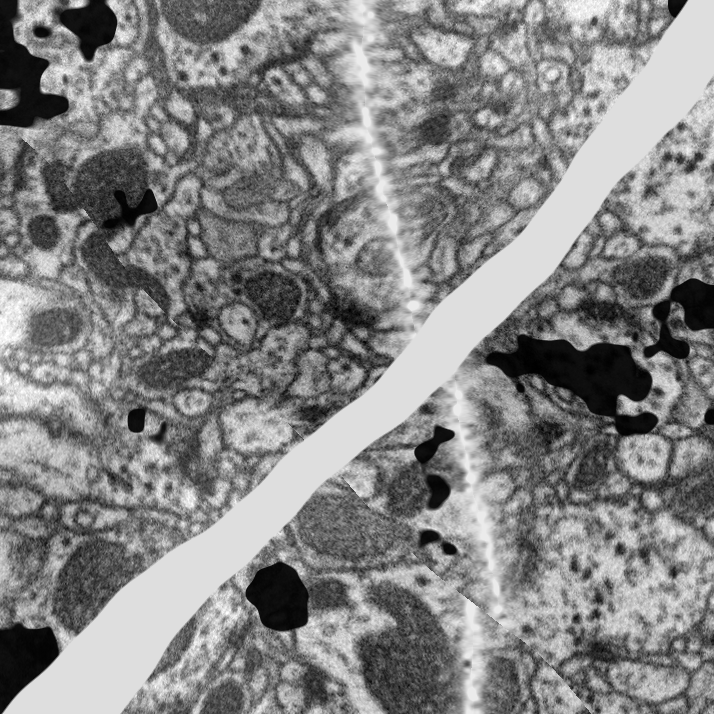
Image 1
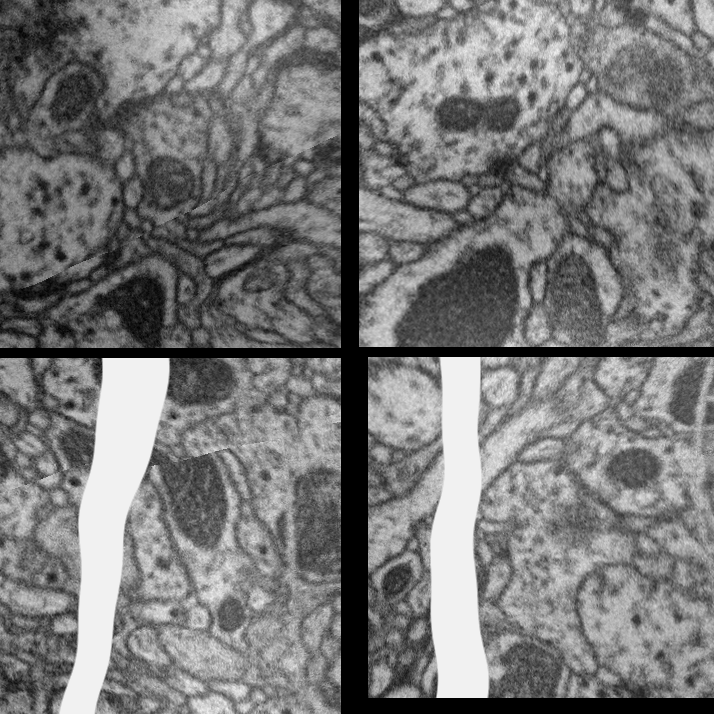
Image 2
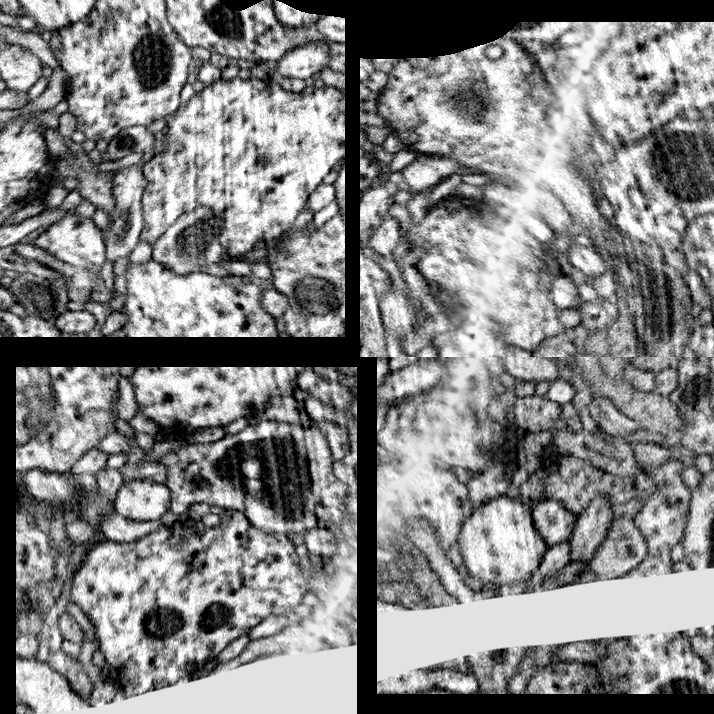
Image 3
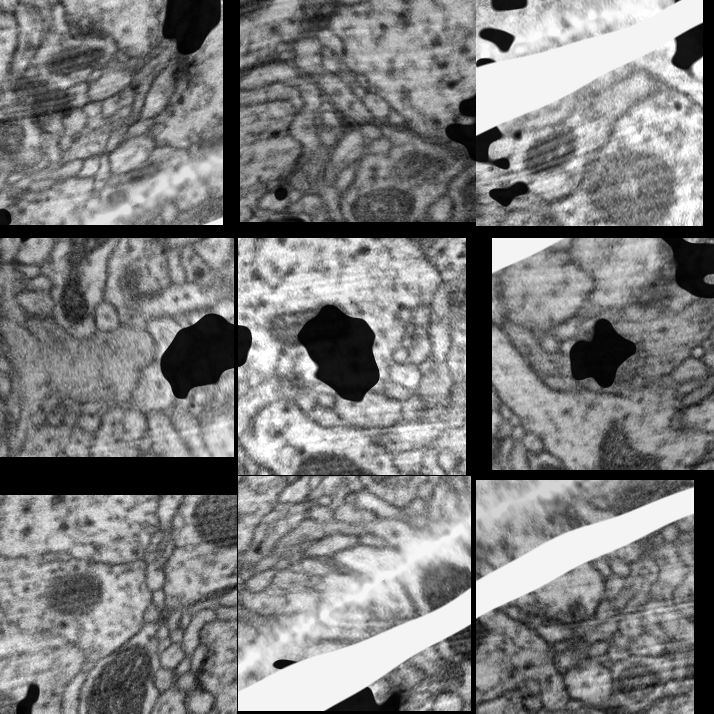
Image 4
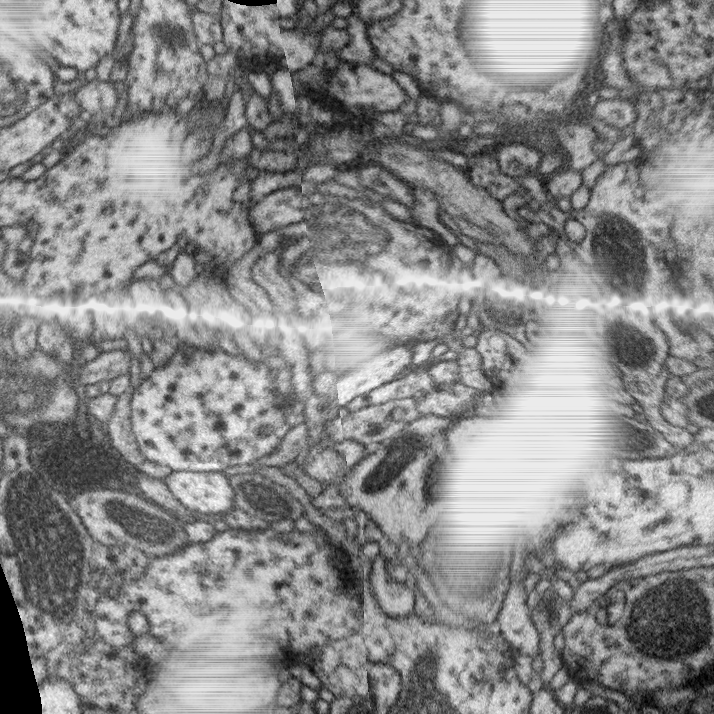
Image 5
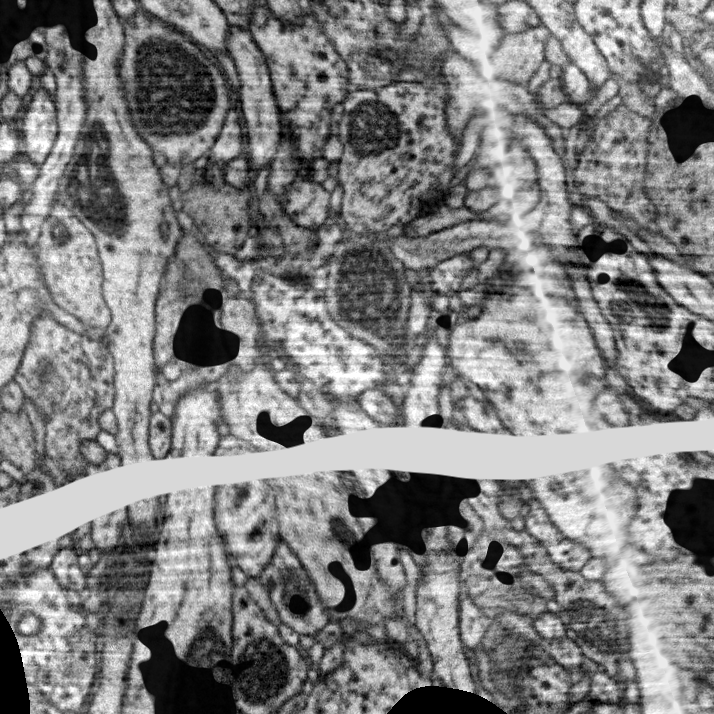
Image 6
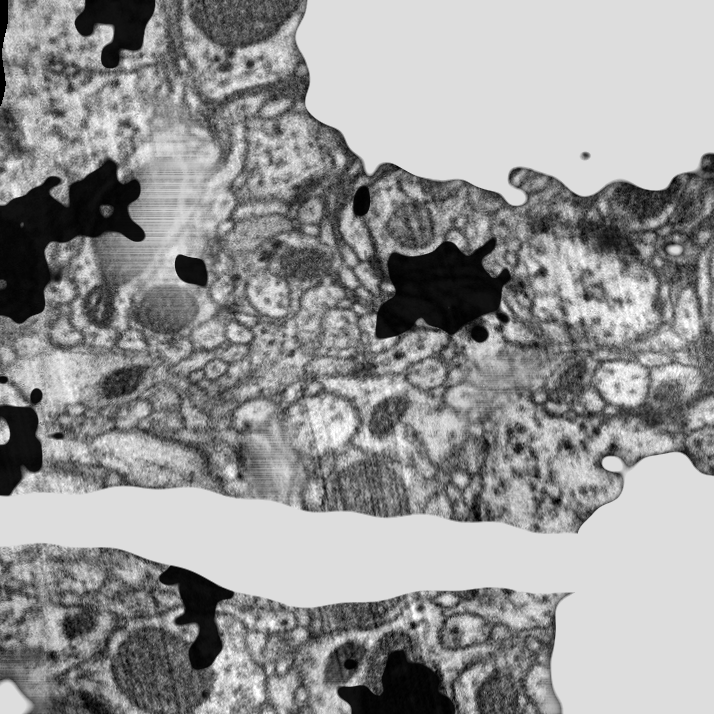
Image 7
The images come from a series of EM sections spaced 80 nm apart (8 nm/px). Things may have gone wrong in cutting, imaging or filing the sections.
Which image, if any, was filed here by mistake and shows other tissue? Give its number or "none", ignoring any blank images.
6

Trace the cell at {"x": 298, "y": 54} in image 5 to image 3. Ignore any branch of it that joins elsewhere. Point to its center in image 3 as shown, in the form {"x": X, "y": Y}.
{"x": 303, "y": 62}

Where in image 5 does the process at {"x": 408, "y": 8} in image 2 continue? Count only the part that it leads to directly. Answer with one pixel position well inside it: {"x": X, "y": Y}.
{"x": 201, "y": 492}

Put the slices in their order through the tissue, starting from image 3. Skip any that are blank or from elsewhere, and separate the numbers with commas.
3, 2, 4, 7, 1, 5

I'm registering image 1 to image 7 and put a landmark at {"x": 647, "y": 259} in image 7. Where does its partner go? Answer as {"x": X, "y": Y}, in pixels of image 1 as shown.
{"x": 653, "y": 333}

